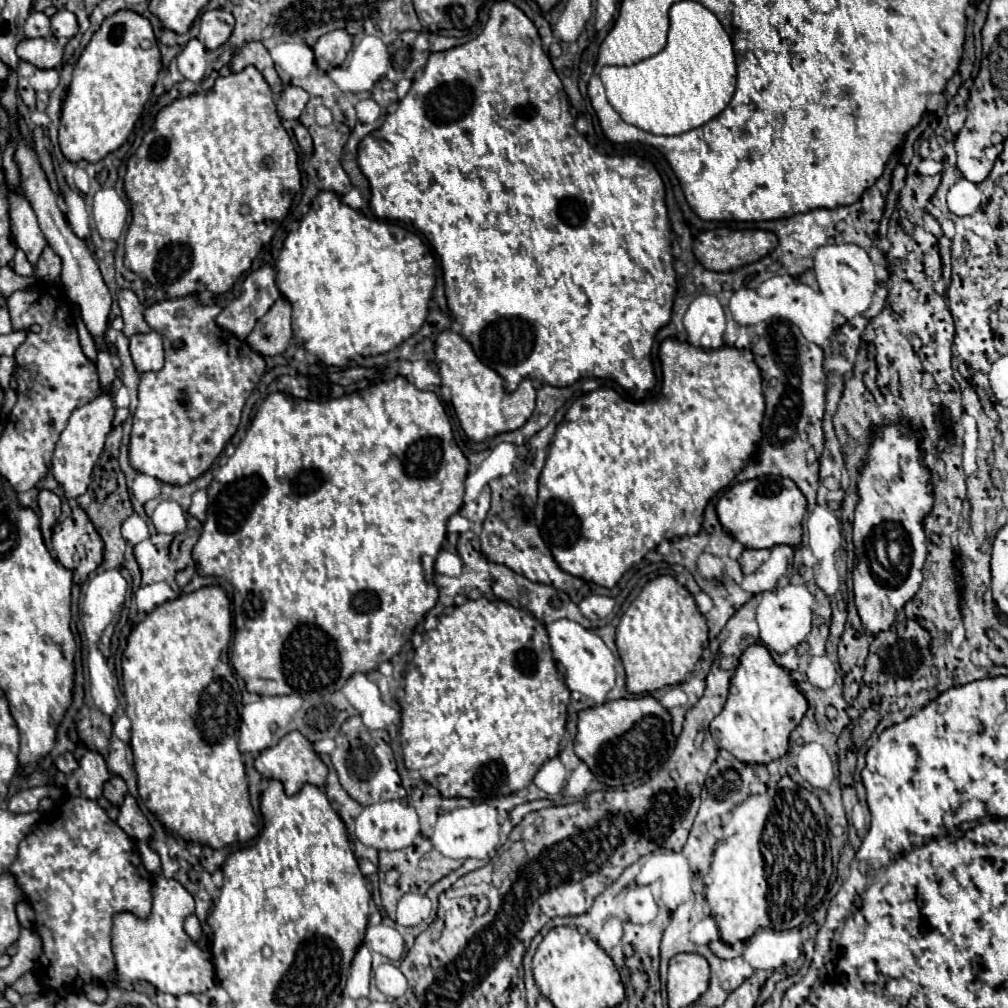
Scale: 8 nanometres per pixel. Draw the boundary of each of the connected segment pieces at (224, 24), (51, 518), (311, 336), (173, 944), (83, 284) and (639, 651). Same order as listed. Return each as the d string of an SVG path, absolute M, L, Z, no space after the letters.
M225 9L205 11L201 15L201 31L199 31L197 39L201 39L201 43L213 51L229 39L233 25L235 25L235 19L229 11L225 11Z
M51 491L39 493L39 509L41 509L41 531L45 539L51 539L51 529L57 523L57 517L61 515L61 499Z
M321 191L303 217L299 231L287 235L275 261L277 289L293 307L293 337L321 363L343 367L355 355L379 355L393 351L421 329L435 285L435 259L427 245L405 227L367 219L351 209L333 191Z
M157 877L153 885L153 909L149 917L133 927L133 913L121 911L113 917L111 943L115 955L115 989L129 989L135 981L147 981L163 993L205 993L215 985L215 969L211 955L201 951L193 939L183 931L183 921L195 911L193 897L175 879Z
M17 129L15 131L15 163L19 167L19 181L21 181L21 189L25 193L25 197L29 199L33 211L37 213L37 219L39 219L39 225L41 225L41 231L47 239L47 243L53 247L53 251L61 257L61 287L65 291L65 295L69 297L69 301L77 303L81 307L81 315L83 315L83 321L89 329L89 333L97 339L97 349L105 349L105 341L103 341L103 333L107 329L107 323L109 323L109 311L111 311L111 293L107 289L107 285L103 283L103 277L101 277L101 271L89 251L89 247L85 245L85 241L81 241L71 225L67 223L65 215L61 213L61 209L57 207L57 195L51 191L49 187L49 181L45 177L45 171L41 169L39 165L39 159L37 159L37 153L35 149L29 145L29 141L25 139L25 135L21 135L21 131Z
M671 575L649 581L623 613L615 637L627 673L627 691L643 695L665 685L683 683L699 663L707 641L707 623L699 613L693 595Z

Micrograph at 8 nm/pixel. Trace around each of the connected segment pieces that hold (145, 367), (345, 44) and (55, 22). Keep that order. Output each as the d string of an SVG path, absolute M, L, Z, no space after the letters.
M155 331L145 333L145 335L133 335L131 337L131 357L139 373L159 371L163 367L161 337Z
M331 31L329 35L323 35L313 45L317 67L325 71L339 67L345 61L351 45L353 45L353 37L347 31Z
M59 9L53 17L51 17L51 33L59 39L59 41L67 41L71 37L75 37L79 31L77 27L77 17L67 11L67 9Z

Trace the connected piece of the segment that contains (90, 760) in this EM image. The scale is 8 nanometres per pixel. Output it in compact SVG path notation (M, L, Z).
M87 751L79 767L71 773L67 781L67 791L77 797L87 797L87 799L99 799L103 793L103 783L109 781L111 773L107 769L107 763L99 751Z

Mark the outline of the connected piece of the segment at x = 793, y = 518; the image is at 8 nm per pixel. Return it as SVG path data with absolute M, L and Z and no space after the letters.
M763 477L735 483L717 503L717 517L725 531L747 549L771 549L775 545L799 545L807 499L785 477Z

